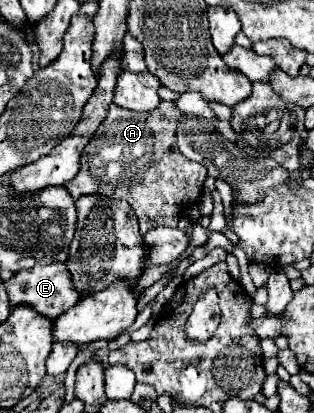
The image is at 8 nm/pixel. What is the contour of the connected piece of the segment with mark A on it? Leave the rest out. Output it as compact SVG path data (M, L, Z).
M162 101L156 111L148 111L148 113L128 111L112 103L108 117L96 129L96 135L92 137L86 151L82 153L80 173L64 187L70 191L74 199L78 199L84 193L104 193L108 197L128 201L140 221L142 235L158 227L178 227L178 217L184 215L190 207L198 207L200 197L204 193L204 181L206 181L206 165L186 159L176 145L178 143L176 123L180 121L180 117L182 113L172 101Z

